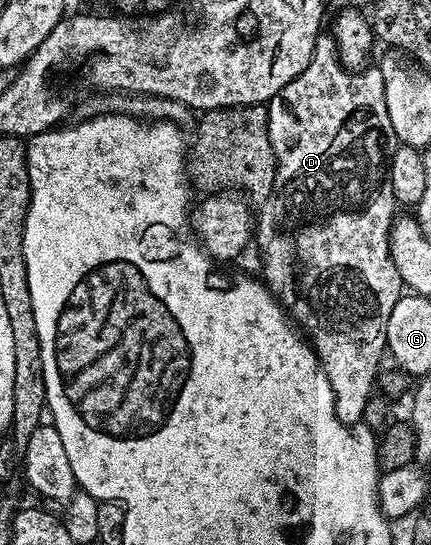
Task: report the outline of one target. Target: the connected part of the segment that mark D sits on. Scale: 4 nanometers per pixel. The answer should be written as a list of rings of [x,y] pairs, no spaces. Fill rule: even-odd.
[[[322,34],[317,37],[317,45],[313,51],[311,62],[307,62],[307,70],[299,74],[279,94],[269,99],[269,137],[271,148],[275,150],[277,173],[271,194],[260,205],[259,215],[255,220],[255,244],[261,247],[261,268],[265,271],[264,283],[268,284],[270,292],[281,302],[281,307],[289,313],[294,324],[307,337],[313,346],[313,351],[321,360],[323,370],[331,382],[331,390],[335,394],[335,410],[337,416],[347,425],[360,424],[365,418],[365,407],[369,397],[374,395],[373,379],[377,376],[377,363],[381,354],[386,351],[387,320],[391,310],[403,295],[403,285],[399,270],[395,270],[395,262],[389,249],[389,232],[395,219],[395,201],[393,199],[391,182],[389,181],[389,164],[395,149],[395,137],[391,121],[387,114],[387,104],[384,102],[383,74],[377,66],[365,66],[360,70],[350,70],[341,64],[337,54],[336,42],[332,35]]]

